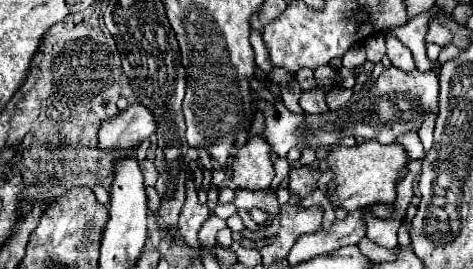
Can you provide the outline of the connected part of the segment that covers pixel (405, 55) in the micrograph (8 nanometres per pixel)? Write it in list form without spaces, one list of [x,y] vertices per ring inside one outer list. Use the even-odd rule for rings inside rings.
[[[387,37],[387,57],[401,71],[413,71],[415,69],[415,61],[413,61],[411,51],[395,37]]]

